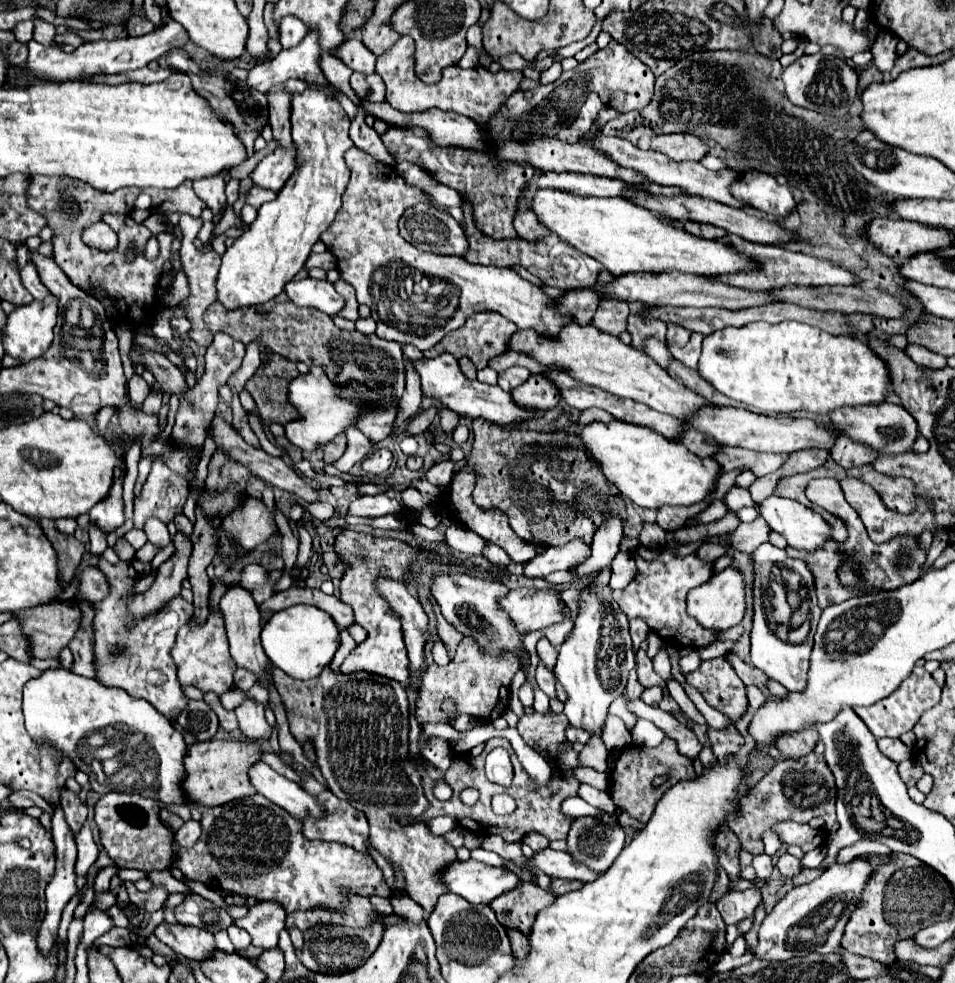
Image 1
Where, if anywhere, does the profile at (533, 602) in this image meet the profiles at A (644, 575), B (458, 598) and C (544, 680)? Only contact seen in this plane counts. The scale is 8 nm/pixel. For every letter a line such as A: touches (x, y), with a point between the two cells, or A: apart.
A: apart
B: touches (507, 615)
C: apart

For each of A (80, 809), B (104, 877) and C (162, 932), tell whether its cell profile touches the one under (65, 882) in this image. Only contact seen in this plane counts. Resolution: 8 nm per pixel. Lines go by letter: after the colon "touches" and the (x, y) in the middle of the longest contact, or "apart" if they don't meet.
A: touches (66, 819)
B: apart
C: apart

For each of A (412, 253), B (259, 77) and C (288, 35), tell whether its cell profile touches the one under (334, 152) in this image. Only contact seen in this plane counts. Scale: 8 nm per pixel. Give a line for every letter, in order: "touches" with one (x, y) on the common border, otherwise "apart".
A: touches (344, 190)
B: touches (334, 97)
C: apart

